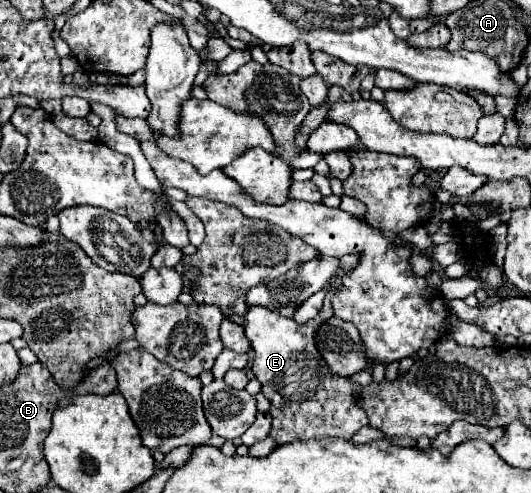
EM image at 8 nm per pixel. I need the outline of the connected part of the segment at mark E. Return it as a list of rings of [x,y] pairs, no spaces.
[[[251,305],[245,313],[243,329],[255,351],[253,373],[263,385],[261,393],[271,401],[273,427],[269,437],[279,443],[327,437],[351,439],[361,427],[369,425],[365,409],[355,401],[361,387],[347,377],[333,377],[325,361],[321,361],[313,341],[319,325],[319,319],[297,323],[261,305]]]

